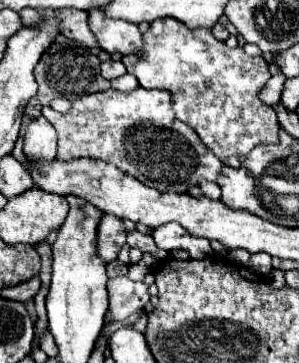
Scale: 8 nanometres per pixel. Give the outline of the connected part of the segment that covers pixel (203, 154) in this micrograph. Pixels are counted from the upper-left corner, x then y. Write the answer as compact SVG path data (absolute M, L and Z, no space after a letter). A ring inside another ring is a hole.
M138 87L130 93L120 93L108 89L74 101L70 113L66 115L50 107L44 107L42 115L58 133L56 159L102 159L106 163L114 163L120 171L158 191L186 193L190 187L198 185L198 179L216 181L222 169L222 161L208 151L198 133L176 119L170 105L170 93L166 91Z

